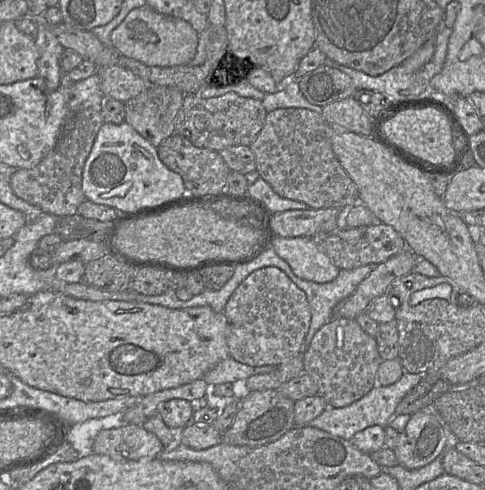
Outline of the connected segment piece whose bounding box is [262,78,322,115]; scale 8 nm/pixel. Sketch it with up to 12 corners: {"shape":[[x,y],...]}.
{"shape":[[295,78],[278,83],[262,105],[268,113],[304,108],[322,115],[322,107],[304,97]]}

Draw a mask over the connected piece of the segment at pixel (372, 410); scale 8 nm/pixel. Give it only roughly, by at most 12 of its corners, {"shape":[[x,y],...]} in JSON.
{"shape":[[422,375],[376,385],[352,404],[327,407],[308,426],[350,440],[386,428]]}

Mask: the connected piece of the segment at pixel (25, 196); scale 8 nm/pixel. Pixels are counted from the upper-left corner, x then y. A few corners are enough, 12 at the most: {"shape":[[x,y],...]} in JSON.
{"shape":[[103,105],[70,114],[56,145],[17,169],[15,195],[57,217],[86,200],[82,172]]}

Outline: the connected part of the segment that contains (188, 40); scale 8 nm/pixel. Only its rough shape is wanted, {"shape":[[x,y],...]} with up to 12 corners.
{"shape":[[148,6],[112,31],[112,47],[147,66],[191,61],[199,34]]}

